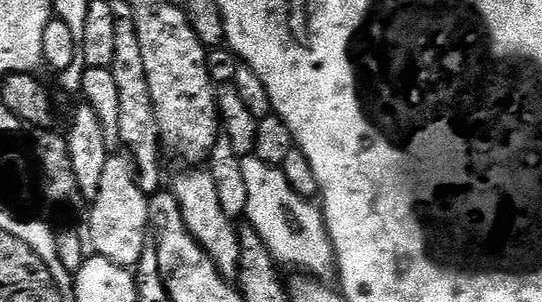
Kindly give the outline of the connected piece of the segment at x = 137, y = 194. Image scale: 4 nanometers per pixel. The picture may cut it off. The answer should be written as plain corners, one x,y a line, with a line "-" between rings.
120,155
109,156
106,163
106,171
102,171
102,184
98,187
98,195
90,203
92,214
86,217
86,223
90,227
90,239
94,239
94,247
99,256
110,259
114,263
125,267
139,266
142,259
144,244
148,238
148,198
138,187
136,174
129,162

